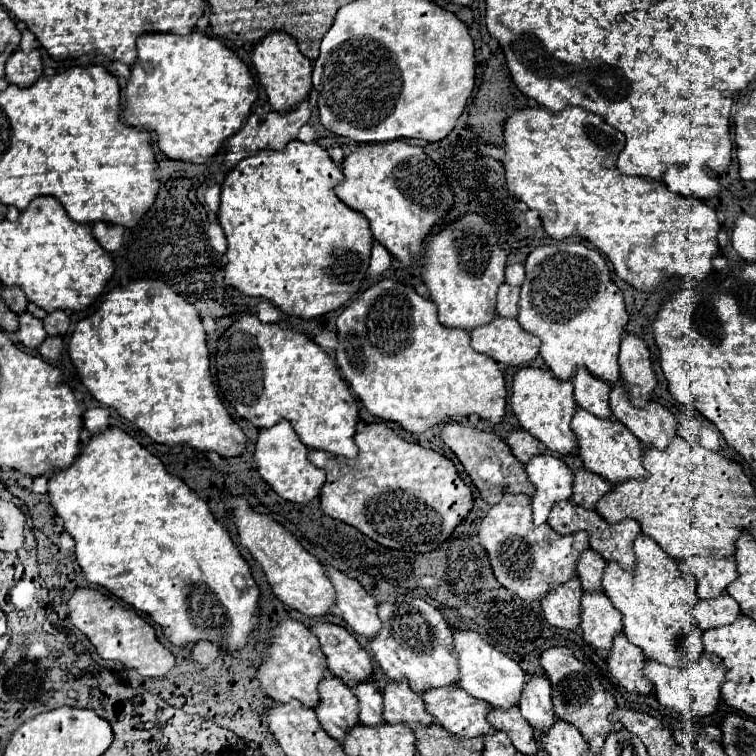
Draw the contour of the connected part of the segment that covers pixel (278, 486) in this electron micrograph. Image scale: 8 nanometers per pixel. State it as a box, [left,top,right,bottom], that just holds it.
[254,421,326,503]

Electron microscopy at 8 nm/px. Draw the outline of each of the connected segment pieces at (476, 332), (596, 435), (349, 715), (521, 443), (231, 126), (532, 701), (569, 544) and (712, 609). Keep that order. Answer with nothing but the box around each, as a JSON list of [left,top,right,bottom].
[[470,317,540,367],[570,407,646,485],[314,675,358,743],[504,429,538,463],[122,31,258,163],[520,675,556,733],[478,493,588,599],[690,593,740,631]]

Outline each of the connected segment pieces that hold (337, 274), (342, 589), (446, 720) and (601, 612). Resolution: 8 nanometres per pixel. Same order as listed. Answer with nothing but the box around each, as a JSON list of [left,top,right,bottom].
[[218,139,372,319],[326,565,380,637],[422,683,494,737],[580,593,622,649]]

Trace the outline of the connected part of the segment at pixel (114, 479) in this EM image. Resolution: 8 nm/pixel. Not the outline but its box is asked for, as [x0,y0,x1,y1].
[48,427,260,651]

